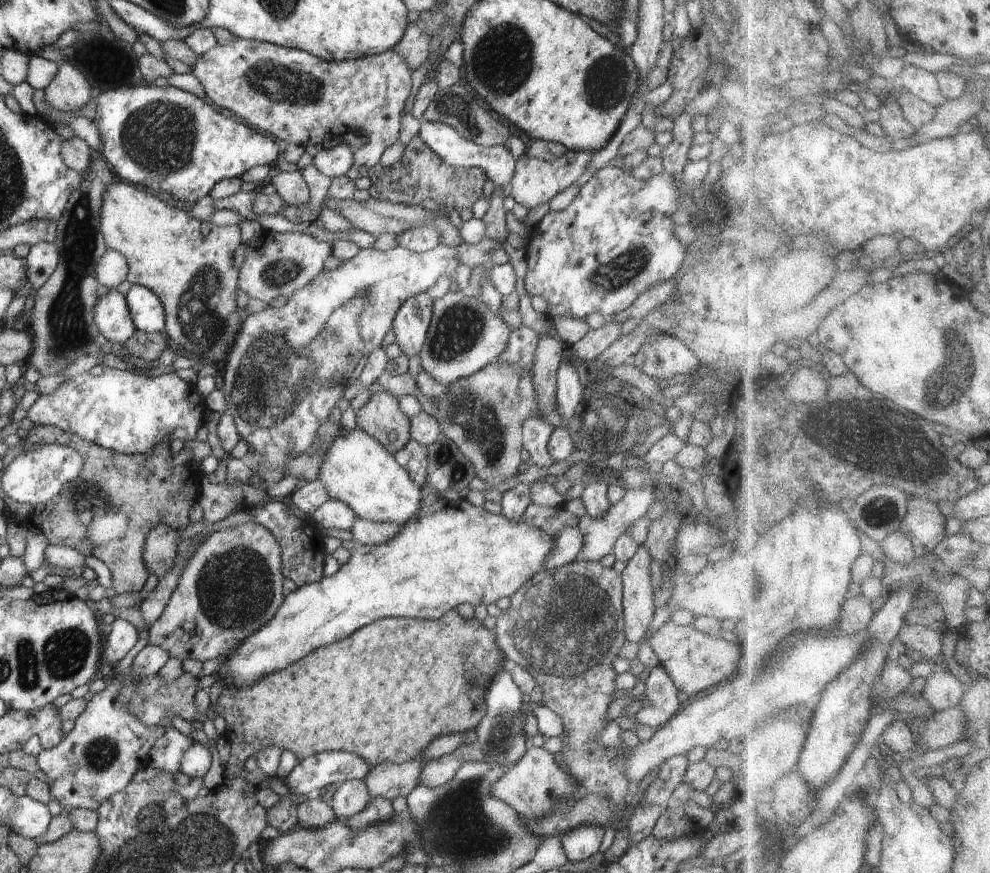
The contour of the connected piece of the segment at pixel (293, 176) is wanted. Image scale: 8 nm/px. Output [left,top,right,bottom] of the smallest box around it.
[267,167,310,206]

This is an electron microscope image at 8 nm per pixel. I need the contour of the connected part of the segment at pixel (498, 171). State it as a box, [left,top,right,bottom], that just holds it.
[418,120,517,187]

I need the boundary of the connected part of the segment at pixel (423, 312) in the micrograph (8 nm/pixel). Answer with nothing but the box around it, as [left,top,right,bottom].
[393,292,434,358]

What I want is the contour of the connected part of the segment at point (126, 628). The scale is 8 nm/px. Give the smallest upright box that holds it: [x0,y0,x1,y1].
[101,618,139,666]

